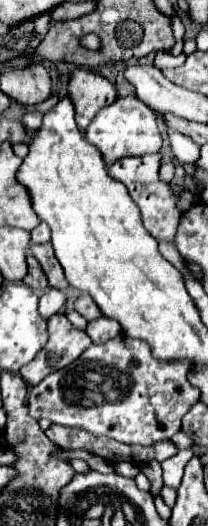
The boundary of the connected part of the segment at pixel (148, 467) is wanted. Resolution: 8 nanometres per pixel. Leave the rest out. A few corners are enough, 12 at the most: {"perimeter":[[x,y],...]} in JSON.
{"perimeter":[[146,463],[142,473],[152,483],[150,493],[156,497],[162,483],[160,463]]}

